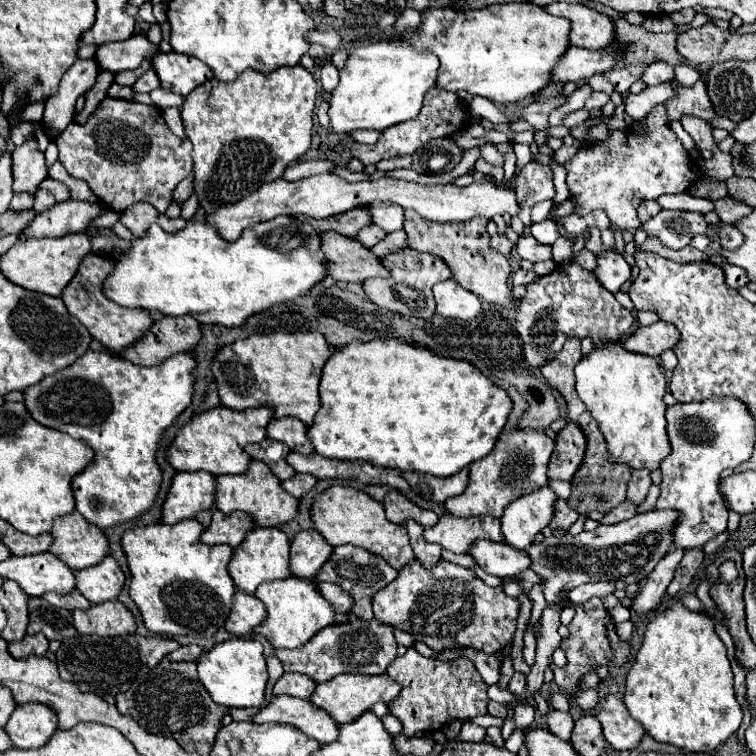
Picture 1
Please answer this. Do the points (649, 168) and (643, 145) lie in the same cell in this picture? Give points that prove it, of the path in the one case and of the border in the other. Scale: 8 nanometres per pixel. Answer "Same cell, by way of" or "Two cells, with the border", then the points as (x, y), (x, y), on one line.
Same cell, by way of (647, 156)

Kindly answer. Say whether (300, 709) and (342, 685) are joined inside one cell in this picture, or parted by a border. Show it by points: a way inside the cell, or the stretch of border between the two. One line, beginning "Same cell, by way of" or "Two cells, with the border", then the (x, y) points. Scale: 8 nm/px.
Two cells, with the border (311, 699), (311, 702), (313, 702), (315, 706), (319, 706), (319, 708), (324, 708), (340, 725)

